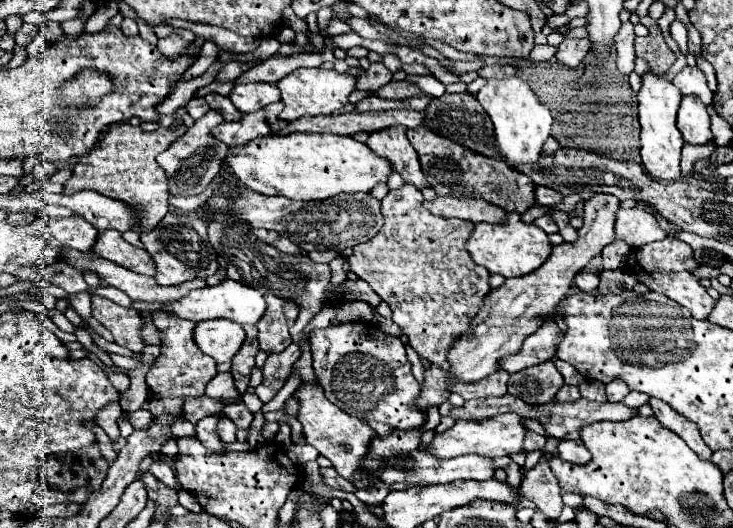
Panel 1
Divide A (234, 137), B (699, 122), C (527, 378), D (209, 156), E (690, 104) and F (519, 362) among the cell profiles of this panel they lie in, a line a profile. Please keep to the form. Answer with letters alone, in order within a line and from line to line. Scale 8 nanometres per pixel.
A
B E
C
D
F

